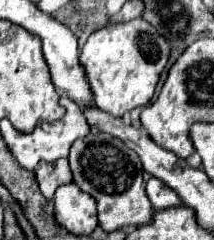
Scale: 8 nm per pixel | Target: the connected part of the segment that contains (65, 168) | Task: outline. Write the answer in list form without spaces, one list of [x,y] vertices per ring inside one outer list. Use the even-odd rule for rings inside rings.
[[[57,159],[53,163],[39,163],[39,167],[35,169],[41,193],[53,201],[53,195],[57,191],[57,187],[71,183],[71,167],[67,163],[67,159]]]

